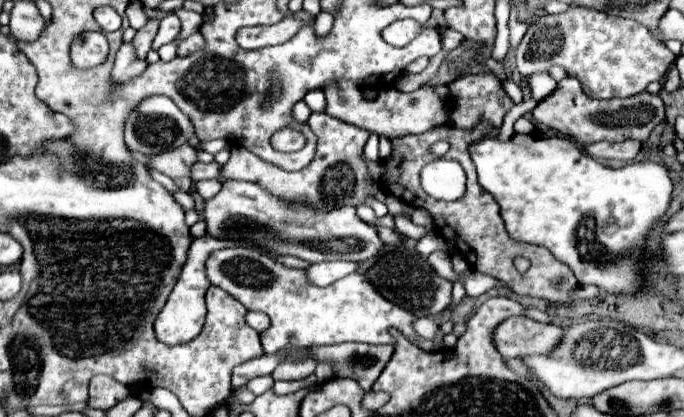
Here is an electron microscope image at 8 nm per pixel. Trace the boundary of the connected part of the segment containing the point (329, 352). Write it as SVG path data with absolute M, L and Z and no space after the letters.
M336 344L320 346L312 352L316 360L330 360L336 366L338 376L356 380L364 390L370 390L378 380L380 372L394 354L394 346L374 346L374 344Z

